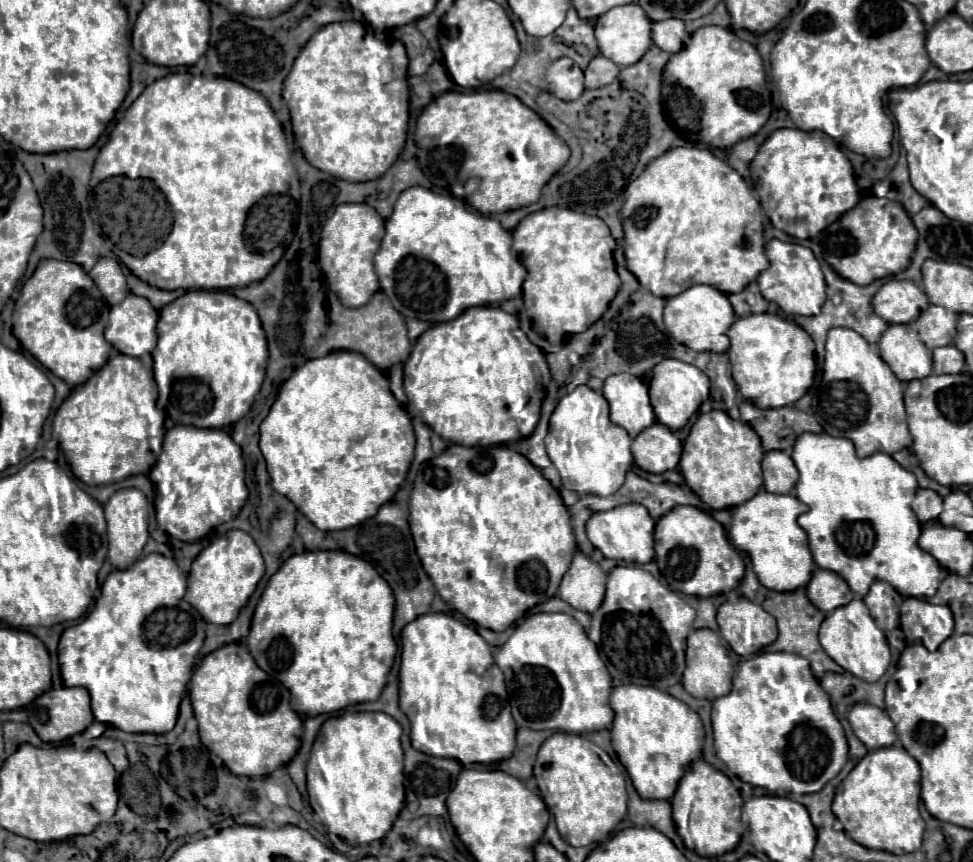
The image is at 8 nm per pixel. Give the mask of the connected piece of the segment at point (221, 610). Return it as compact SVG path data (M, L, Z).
M228 531L224 537L218 537L208 547L204 547L192 563L186 601L194 605L194 609L198 609L208 623L228 625L238 617L262 575L264 561L254 539L246 531Z

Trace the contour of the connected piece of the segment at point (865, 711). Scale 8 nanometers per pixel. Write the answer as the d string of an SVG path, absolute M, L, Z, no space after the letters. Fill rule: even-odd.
M856 703L848 715L848 721L852 725L854 735L870 751L880 747L890 747L898 739L892 719L880 707L868 703Z

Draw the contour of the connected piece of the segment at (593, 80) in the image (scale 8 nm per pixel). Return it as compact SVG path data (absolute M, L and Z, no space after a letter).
M596 55L584 71L586 89L598 89L598 87L610 85L618 79L618 73L620 73L620 65L606 59L604 55Z

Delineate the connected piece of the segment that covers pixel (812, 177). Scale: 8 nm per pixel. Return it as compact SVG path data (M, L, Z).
M778 129L774 131L758 149L756 159L750 165L754 189L760 195L760 205L772 225L798 239L814 239L834 223L840 215L852 209L860 201L860 191L856 185L854 169L848 157L840 151L838 143L820 131L800 131L800 129Z

